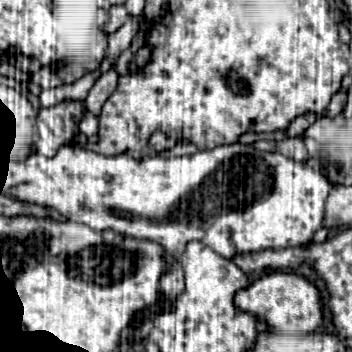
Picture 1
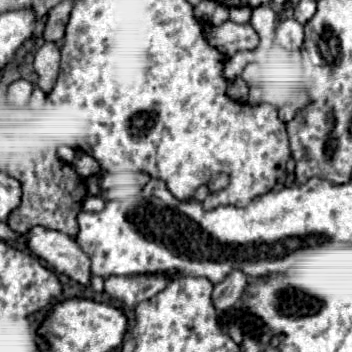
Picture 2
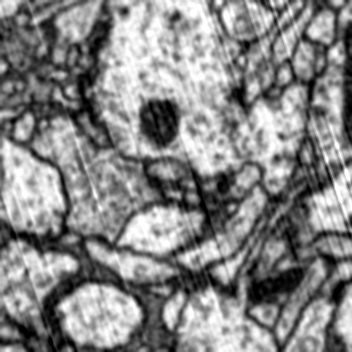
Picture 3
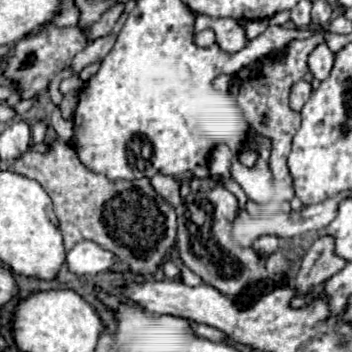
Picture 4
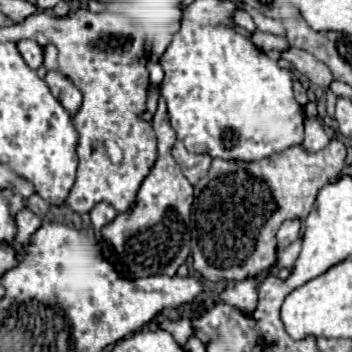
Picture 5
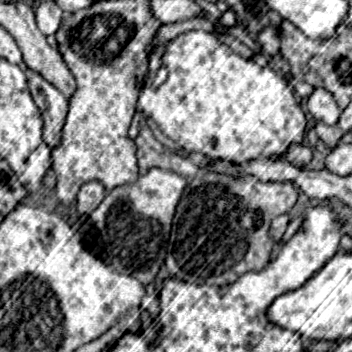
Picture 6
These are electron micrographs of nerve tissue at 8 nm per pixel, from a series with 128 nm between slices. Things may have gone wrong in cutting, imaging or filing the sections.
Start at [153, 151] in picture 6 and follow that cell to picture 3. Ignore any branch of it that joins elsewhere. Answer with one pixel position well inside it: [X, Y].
[168, 172]

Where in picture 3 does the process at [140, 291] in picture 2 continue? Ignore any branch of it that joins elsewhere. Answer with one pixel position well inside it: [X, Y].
[226, 242]

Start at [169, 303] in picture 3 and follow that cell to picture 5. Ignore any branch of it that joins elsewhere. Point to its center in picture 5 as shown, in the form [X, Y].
[216, 351]

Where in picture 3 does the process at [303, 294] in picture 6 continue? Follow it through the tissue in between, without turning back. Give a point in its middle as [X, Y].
[93, 313]

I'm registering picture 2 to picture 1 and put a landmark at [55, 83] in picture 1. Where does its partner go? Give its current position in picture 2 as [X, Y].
[334, 118]

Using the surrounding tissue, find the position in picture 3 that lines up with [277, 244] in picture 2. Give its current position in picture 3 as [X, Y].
[309, 230]

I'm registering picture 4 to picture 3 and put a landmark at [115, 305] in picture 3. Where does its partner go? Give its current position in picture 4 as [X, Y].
[98, 328]

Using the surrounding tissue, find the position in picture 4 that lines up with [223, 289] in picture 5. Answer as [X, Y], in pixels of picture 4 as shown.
[145, 304]

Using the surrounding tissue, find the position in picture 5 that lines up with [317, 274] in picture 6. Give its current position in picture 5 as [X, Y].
[337, 268]

